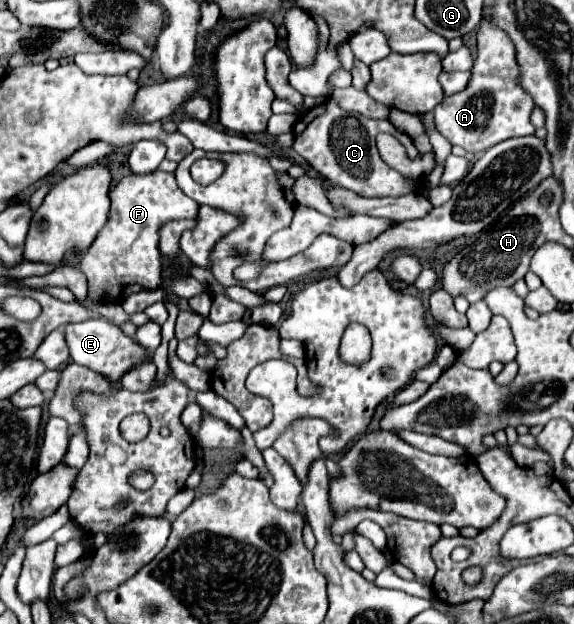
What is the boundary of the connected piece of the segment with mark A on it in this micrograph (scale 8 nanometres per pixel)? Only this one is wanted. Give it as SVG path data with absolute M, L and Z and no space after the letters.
M482 18L476 38L478 56L468 86L458 94L446 96L434 110L436 130L450 144L462 146L466 152L472 154L480 154L490 146L514 136L530 136L536 130L530 122L534 100L520 84L520 68L516 62L514 42L488 18Z

